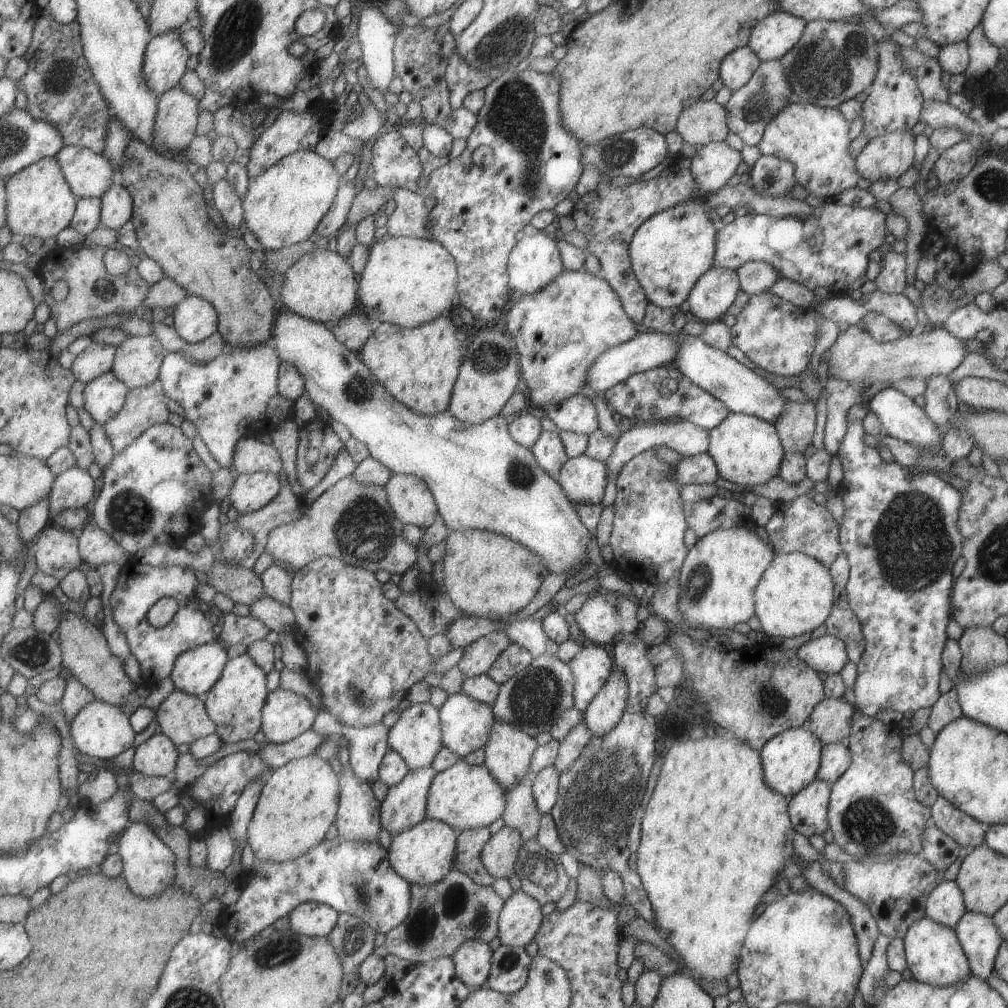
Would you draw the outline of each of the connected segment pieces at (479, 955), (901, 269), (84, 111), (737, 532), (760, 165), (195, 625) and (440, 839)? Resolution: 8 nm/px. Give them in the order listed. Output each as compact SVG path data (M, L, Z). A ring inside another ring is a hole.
M464 941L451 956L457 979L471 990L485 987L491 956L487 943Z
M890 251L882 260L883 270L874 279L876 289L884 294L900 294L906 286L906 257Z
M43 14L34 24L34 40L24 58L28 61L29 69L18 83L28 97L26 111L36 120L52 123L61 132L65 145L76 145L103 155L112 110L86 58L80 22L77 20L65 25L57 22L51 14Z
M718 529L697 540L679 568L678 610L683 619L681 624L687 620L699 627L731 629L736 624L747 623L755 616L755 588L774 556L770 544L764 544L757 538L754 529Z
M760 155L748 174L753 190L765 197L788 197L797 184L794 166L772 155Z
M133 558L123 567L117 588L109 602L104 604L113 608L115 622L127 636L131 652L140 664L142 681L147 687L156 686L164 678L172 677L177 660L185 652L218 640L213 632L214 619L208 613L201 612L196 602L197 583L194 570L188 566L153 567ZM164 597L175 598L180 610L170 624L157 629L147 616L151 608Z
M424 819L421 823L391 836L391 844L387 851L390 868L410 886L440 882L452 870L456 839L457 833L448 825L434 819Z

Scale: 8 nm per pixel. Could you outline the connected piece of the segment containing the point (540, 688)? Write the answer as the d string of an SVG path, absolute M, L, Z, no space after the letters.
M544 655L532 658L532 662L528 666L525 666L521 671L515 672L509 680L501 684L498 696L491 708L494 717L504 721L506 724L511 724L521 730L521 733L535 739L538 734L551 731L551 728L557 724L555 720L559 717L559 714L563 715L565 710L574 707L573 692L574 677L568 664L561 662L553 655Z

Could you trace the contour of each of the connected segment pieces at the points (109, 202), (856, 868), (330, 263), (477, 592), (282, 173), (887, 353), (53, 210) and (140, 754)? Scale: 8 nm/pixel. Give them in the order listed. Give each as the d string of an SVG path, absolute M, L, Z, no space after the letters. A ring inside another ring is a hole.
M117 180L102 197L102 223L117 232L134 218L136 207L131 192Z
M905 852L892 860L877 862L845 862L841 868L843 889L867 906L876 922L877 931L886 938L903 939L913 922L925 917L925 902L936 886L935 868L916 854Z
M317 247L302 255L282 275L280 300L294 314L328 326L354 312L358 304L357 290L357 275L353 273L348 260L337 252Z
M455 530L445 538L445 594L464 616L499 619L522 610L548 576L542 559L507 536L489 530Z
M299 150L281 158L260 178L251 179L244 201L245 227L256 236L265 252L305 241L333 203L339 178L333 162L321 158L315 150Z
M856 324L848 325L847 330L840 332L823 356L827 358L829 377L846 382L867 383L870 386L876 382L949 375L967 355L961 341L941 327L928 327L918 336L903 334L899 339L883 343L874 340Z
M45 158L6 182L8 227L13 235L48 239L72 225L79 198L69 185L57 158Z
M157 733L137 746L133 768L146 776L172 776L179 758L177 747L168 735Z

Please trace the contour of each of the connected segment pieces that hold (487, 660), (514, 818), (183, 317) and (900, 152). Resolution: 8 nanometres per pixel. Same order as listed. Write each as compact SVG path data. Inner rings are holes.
M503 631L493 632L463 647L463 656L456 666L464 677L486 675L497 656L509 644L509 638Z
M526 775L510 792L505 792L506 808L501 816L505 826L519 832L522 843L536 839L541 819L532 796L531 786L531 778Z
M189 295L173 313L175 328L189 343L201 343L220 331L220 317L211 302Z
M894 131L869 139L867 145L854 158L856 172L870 183L880 179L899 179L913 163L913 139L910 131Z

